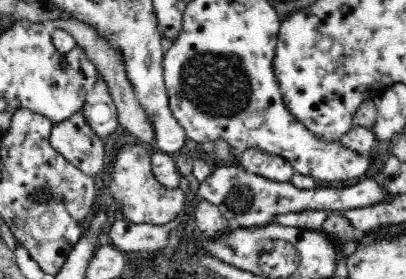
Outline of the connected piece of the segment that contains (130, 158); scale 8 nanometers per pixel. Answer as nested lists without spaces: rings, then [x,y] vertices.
[[[124,145],[118,150],[116,158],[116,166],[113,167],[113,176],[109,189],[115,198],[119,199],[122,203],[122,213],[125,219],[136,224],[148,224],[148,225],[165,225],[172,222],[183,211],[183,202],[185,201],[185,194],[181,188],[167,188],[159,181],[155,180],[153,173],[151,172],[151,153],[147,151],[147,148],[139,145]]]

